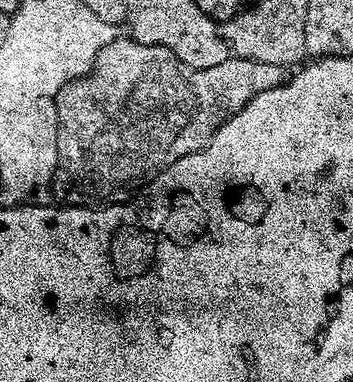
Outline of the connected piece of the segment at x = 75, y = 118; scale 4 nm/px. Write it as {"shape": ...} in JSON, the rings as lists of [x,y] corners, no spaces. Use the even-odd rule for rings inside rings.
{"shape":[[[125,36],[125,38],[117,37],[110,45],[102,47],[98,52],[91,74],[87,75],[77,85],[81,86],[76,90],[76,99],[72,99],[72,96],[66,96],[58,107],[56,147],[60,157],[59,169],[63,173],[65,170],[72,177],[73,184],[86,197],[97,198],[97,203],[107,204],[110,200],[124,198],[124,195],[134,192],[145,181],[145,178],[152,178],[153,175],[157,175],[157,170],[163,168],[166,163],[182,156],[190,156],[202,149],[216,135],[216,130],[220,125],[227,122],[229,118],[234,117],[251,98],[258,96],[258,92],[268,90],[272,86],[279,86],[282,81],[282,75],[280,74],[282,74],[281,67],[274,64],[266,64],[258,60],[242,60],[241,58],[238,60],[226,60],[226,64],[218,64],[214,68],[195,70],[186,64],[182,64],[182,60],[178,60],[178,56],[174,56],[174,52],[170,52],[170,48],[155,46],[154,44],[142,44],[128,36]]]}

